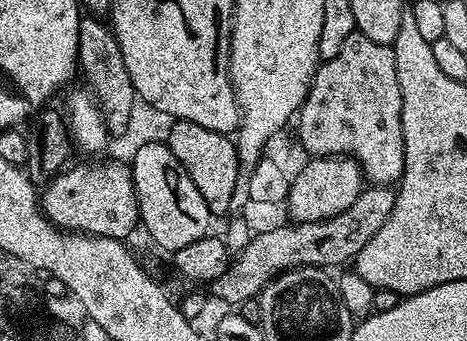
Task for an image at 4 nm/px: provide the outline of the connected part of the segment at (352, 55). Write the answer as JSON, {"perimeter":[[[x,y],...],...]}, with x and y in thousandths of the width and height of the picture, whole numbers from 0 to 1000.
{"perimeter":[[[758,94],[730,132],[730,150],[702,176],[690,179],[666,235],[666,261],[647,317],[636,331],[640,387],[636,408],[668,460],[749,457],[777,496],[779,519],[797,543],[852,543],[863,522],[867,440],[863,437],[863,372],[859,370],[859,252],[850,240],[850,182],[839,132],[799,123],[782,100]]]}

